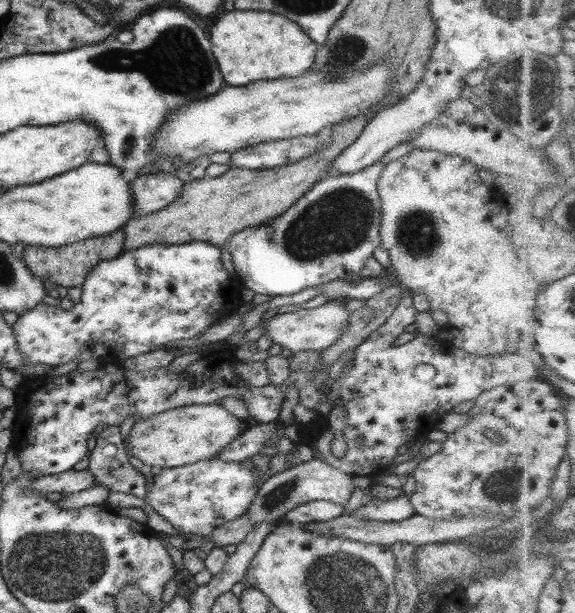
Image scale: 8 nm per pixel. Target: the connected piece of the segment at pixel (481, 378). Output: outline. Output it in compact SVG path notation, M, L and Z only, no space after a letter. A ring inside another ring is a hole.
M403 293L389 318L354 348L351 367L345 372L341 372L339 377L329 377L328 368L327 371L320 374L320 370L324 370L320 351L299 351L290 354L288 358L290 373L287 380L297 388L298 403L317 414L316 408L319 404L323 404L323 401L331 407L334 406L332 402L336 402L336 405L341 406L343 412L345 412L345 426L343 426L342 432L346 451L342 458L335 458L329 451L329 443L333 436L325 436L329 432L327 426L323 426L324 429L319 432L323 436L317 436L315 441L315 448L321 456L321 461L333 469L354 477L374 477L377 474L384 473L391 467L393 458L397 456L400 446L408 444L418 436L425 437L426 433L435 429L436 424L453 410L455 404L465 402L465 400L473 400L490 388L517 381L532 381L533 378L539 376L539 370L533 364L530 352L477 356L455 348L449 341L441 342L441 340L423 334L415 335L415 338L407 340L404 344L395 344L397 336L405 331L406 326L415 322L415 312L415 309L411 307L411 293ZM417 364L433 366L435 375L430 381L418 381L413 377L413 370L415 370ZM323 382L329 383L330 391L328 394L323 394L319 390Z

